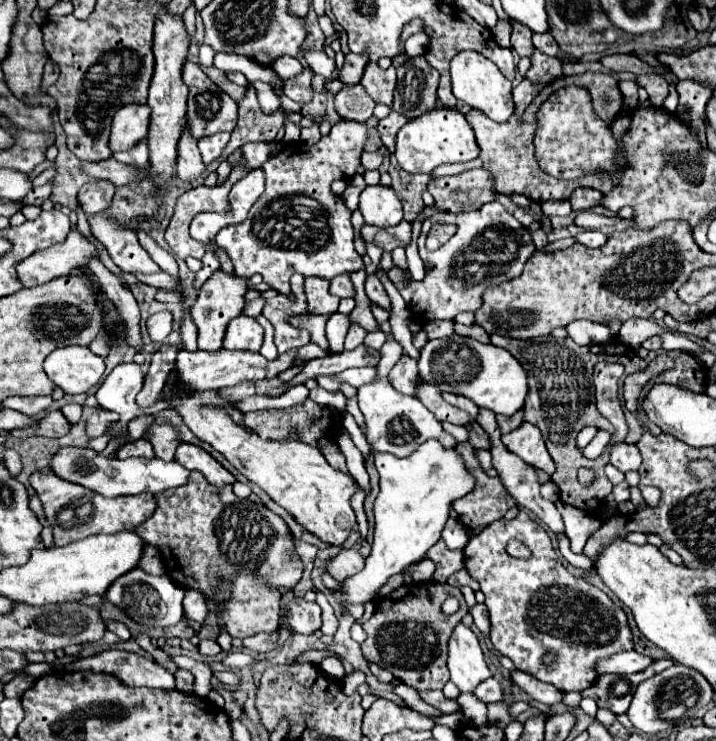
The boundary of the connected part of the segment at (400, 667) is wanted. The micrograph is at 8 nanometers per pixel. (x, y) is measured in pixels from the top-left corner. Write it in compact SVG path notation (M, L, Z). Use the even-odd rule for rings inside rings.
M403 585L395 591L411 591L401 597L389 595L377 603L377 611L369 621L363 623L363 631L367 639L361 643L361 651L367 661L377 663L379 667L391 671L395 679L423 691L423 689L443 689L449 681L447 673L447 637L451 629L461 621L461 617L469 611L465 605L463 593L451 585ZM449 597L459 601L459 611L453 615L445 615L441 611L441 603Z

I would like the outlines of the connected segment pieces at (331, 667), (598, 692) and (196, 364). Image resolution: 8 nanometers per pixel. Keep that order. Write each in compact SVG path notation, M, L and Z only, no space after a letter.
M325 657L321 661L321 671L327 675L327 677L333 677L333 679L341 679L345 675L345 669L343 669L343 663L341 659L337 657Z
M647 667L645 671L639 671L635 675L627 675L627 677L619 677L615 673L603 675L595 681L595 685L591 685L585 691L577 691L577 693L565 693L563 695L563 703L571 709L579 707L583 697L591 697L595 699L595 703L599 707L605 707L609 711L613 711L615 715L623 715L629 709L631 697L637 689L637 685L649 677L655 675L653 667Z
M309 343L297 349L289 349L285 353L281 353L275 361L267 361L261 353L255 351L229 351L229 349L217 349L217 351L185 351L181 349L177 355L177 365L175 365L175 373L177 373L177 385L179 387L187 387L193 391L199 389L223 389L223 387L231 387L237 385L241 381L259 381L259 379L273 379L277 377L281 371L293 367L295 359L315 359L315 357L327 357L331 351L329 349L321 349L317 343Z

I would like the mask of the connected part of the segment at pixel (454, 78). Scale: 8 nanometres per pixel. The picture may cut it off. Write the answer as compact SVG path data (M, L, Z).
M463 51L457 53L451 61L451 83L453 83L453 95L483 111L493 121L507 121L507 117L513 113L513 99L511 99L511 81L503 77L503 73L497 69L497 65L487 59L479 51Z

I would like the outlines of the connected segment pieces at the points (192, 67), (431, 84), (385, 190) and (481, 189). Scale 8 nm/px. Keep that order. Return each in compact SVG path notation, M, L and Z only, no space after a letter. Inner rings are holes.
M185 61L183 65L183 81L187 81L189 87L189 99L187 99L187 119L189 119L189 127L187 131L191 133L193 139L201 139L219 131L233 131L235 121L237 121L237 105L235 101L223 93L203 71L197 63Z
M423 55L405 57L405 63L397 67L397 87L393 109L405 117L419 117L427 109L437 105L439 71L433 69Z
M369 185L363 189L359 199L359 211L369 225L393 227L403 219L401 201L393 187Z
M471 169L453 177L433 179L429 193L435 197L435 205L441 207L441 211L451 213L477 209L479 205L495 199L495 189L485 169Z

